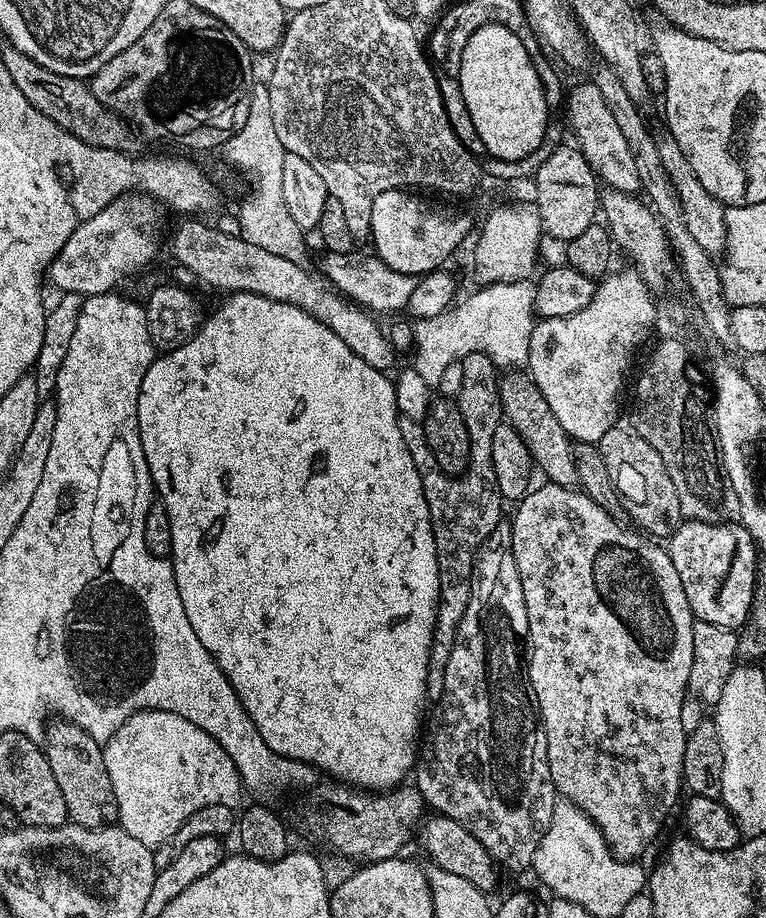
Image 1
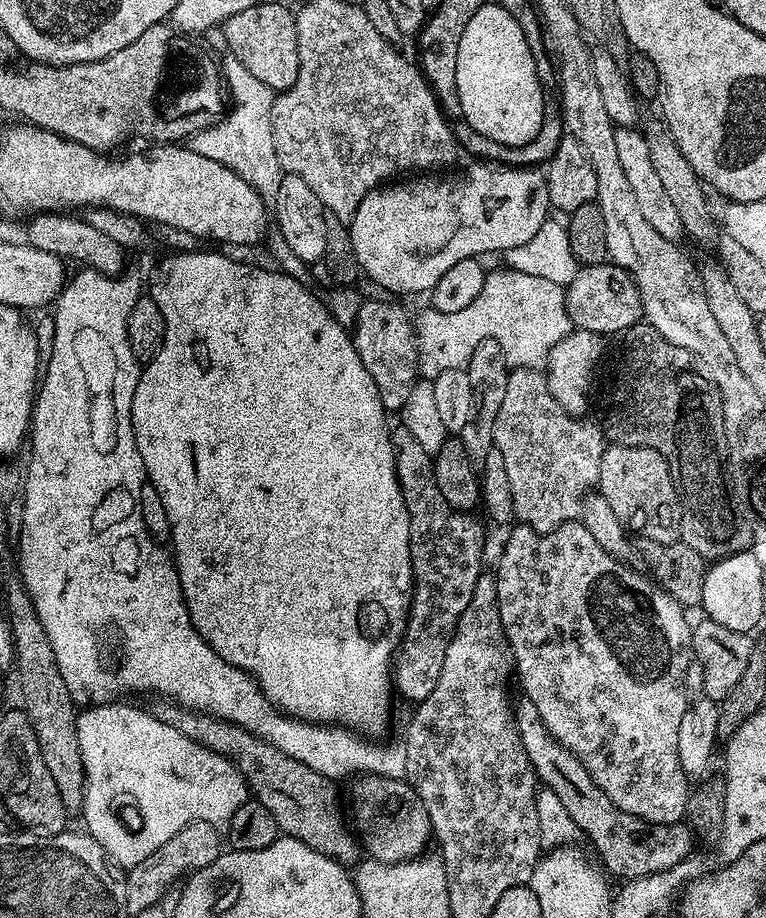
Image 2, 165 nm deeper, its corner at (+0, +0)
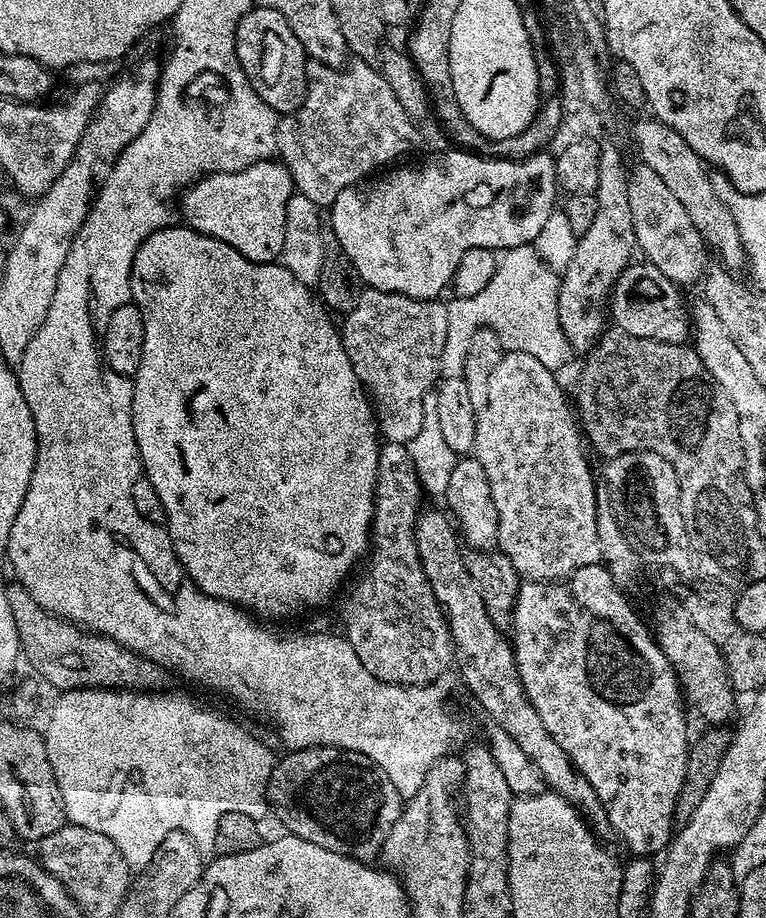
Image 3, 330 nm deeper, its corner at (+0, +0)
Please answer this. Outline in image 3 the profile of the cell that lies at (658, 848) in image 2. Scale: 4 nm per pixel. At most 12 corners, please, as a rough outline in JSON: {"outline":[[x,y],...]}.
{"outline":[[417,516],[426,582],[448,617],[455,671],[545,785],[597,833],[608,815],[522,686],[457,529]]}

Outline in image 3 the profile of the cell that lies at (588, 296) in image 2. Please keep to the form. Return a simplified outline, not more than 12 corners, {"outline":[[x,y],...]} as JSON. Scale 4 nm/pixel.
{"outline":[[632,262],[612,287],[610,320],[634,338],[688,344],[681,289]]}

